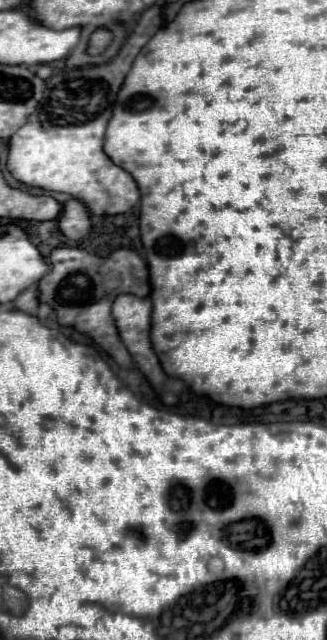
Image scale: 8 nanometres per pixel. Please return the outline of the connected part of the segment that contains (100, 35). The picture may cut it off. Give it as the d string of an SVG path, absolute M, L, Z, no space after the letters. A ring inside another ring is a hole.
M99 28L99 30L95 30L95 32L89 36L87 54L97 56L97 54L101 54L111 42L113 42L113 34L111 34L109 30L105 30L105 28Z

